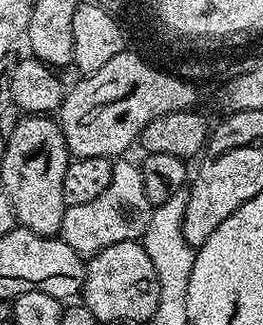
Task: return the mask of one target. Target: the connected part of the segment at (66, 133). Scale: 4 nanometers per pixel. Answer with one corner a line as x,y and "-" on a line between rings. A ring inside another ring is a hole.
125,51
114,55
110,63
98,71
81,76
76,86
64,94
58,110
60,136
73,158
119,158
131,145
137,144
140,132
162,115
189,110
200,93
189,80
176,77
164,68
157,68
139,52

